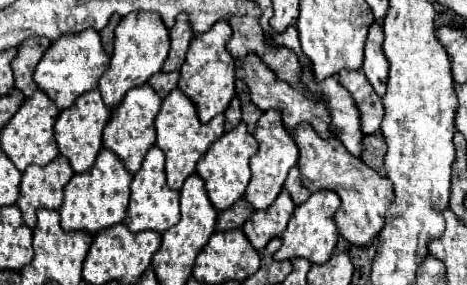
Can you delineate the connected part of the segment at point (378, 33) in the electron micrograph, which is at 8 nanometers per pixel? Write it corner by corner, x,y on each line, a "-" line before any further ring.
373,21
365,41
363,73
379,97
383,95
385,83
387,83
387,59
383,59
381,45
383,45
383,29
379,21

